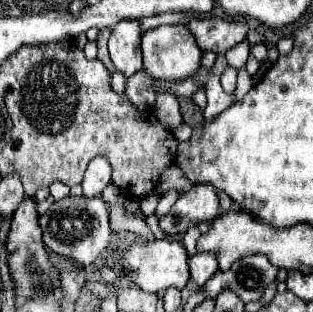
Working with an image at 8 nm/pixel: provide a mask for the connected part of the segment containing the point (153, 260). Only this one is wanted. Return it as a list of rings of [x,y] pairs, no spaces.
[[[169,239],[131,243],[123,255],[123,267],[127,271],[129,281],[139,285],[143,291],[151,291],[151,293],[165,293],[169,287],[183,289],[191,279],[189,255],[187,255],[183,243],[169,241]]]

